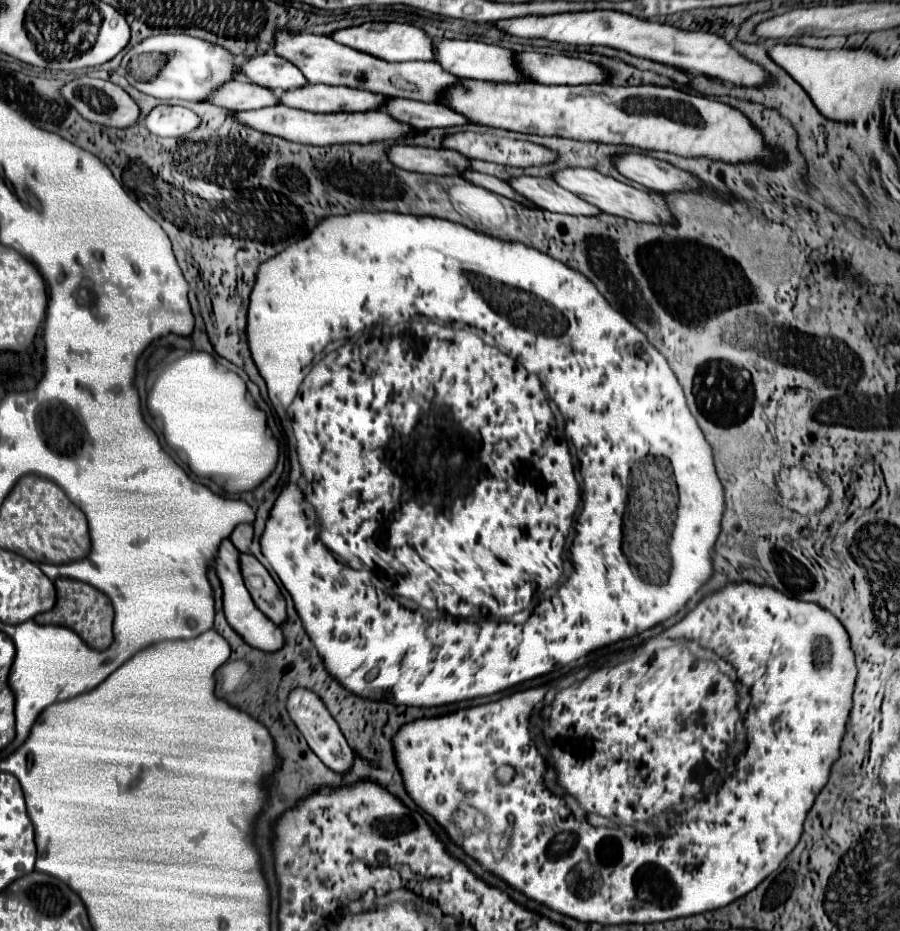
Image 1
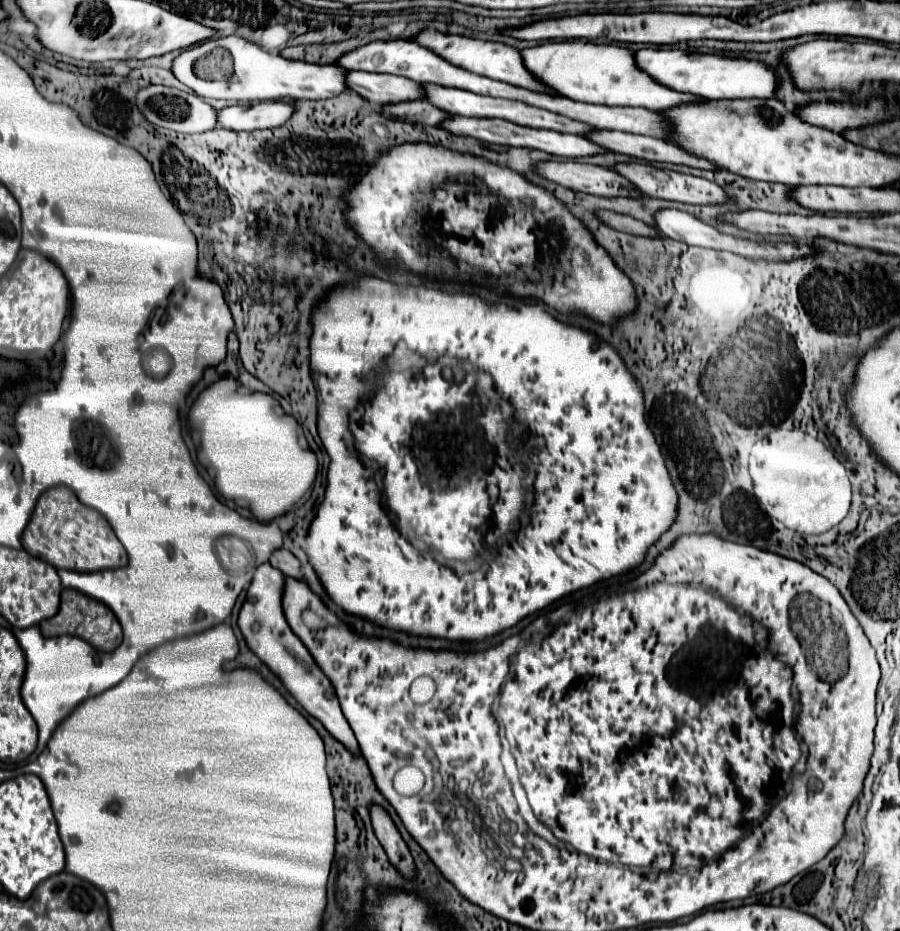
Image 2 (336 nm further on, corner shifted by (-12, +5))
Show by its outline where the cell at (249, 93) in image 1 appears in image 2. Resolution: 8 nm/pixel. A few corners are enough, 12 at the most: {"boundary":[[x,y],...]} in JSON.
{"boundary":[[428,101],[386,105],[384,115],[438,125],[448,111]]}

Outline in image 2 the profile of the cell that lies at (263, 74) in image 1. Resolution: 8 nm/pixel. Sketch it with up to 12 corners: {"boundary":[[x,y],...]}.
{"boundary":[[352,71],[348,87],[372,103],[422,101],[424,85]]}

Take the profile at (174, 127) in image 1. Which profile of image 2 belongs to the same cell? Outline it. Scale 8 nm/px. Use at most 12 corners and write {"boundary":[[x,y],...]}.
{"boundary":[[292,99],[220,109],[220,127],[272,129],[296,111]]}

